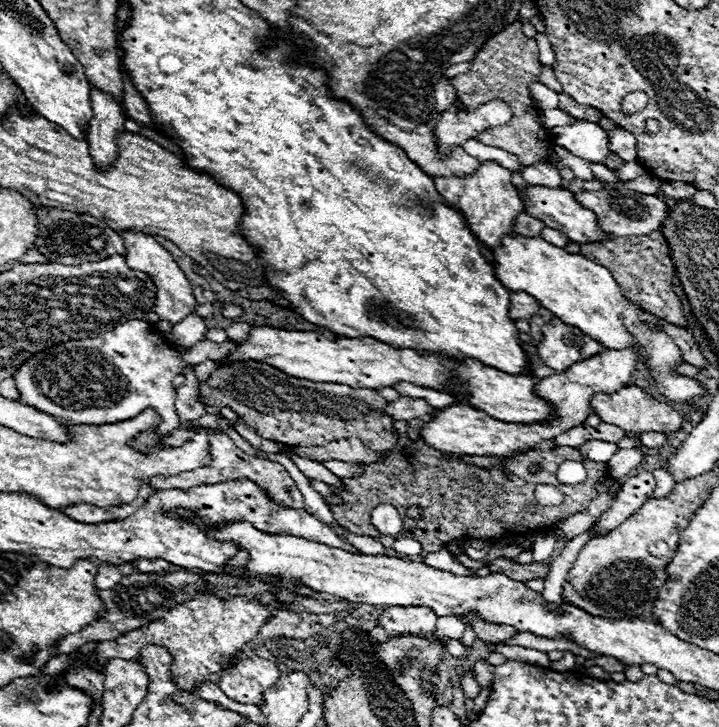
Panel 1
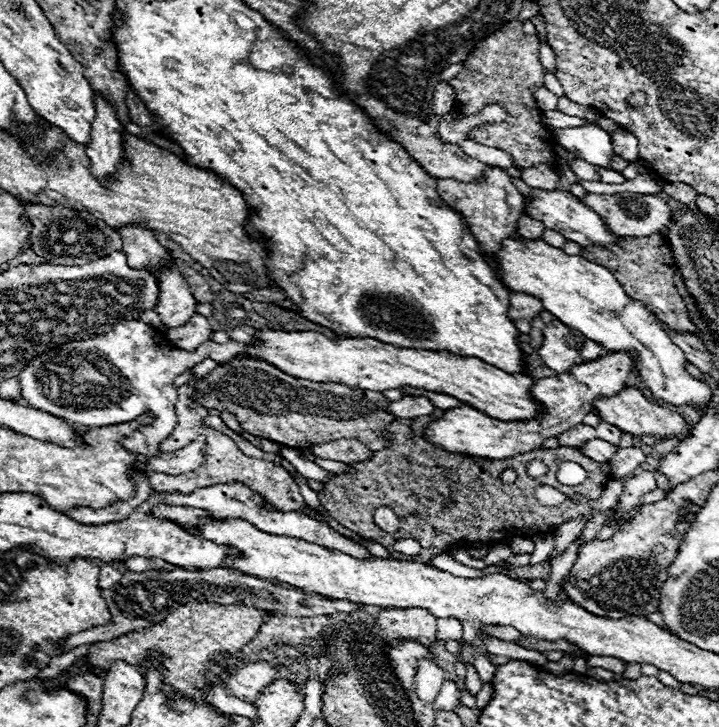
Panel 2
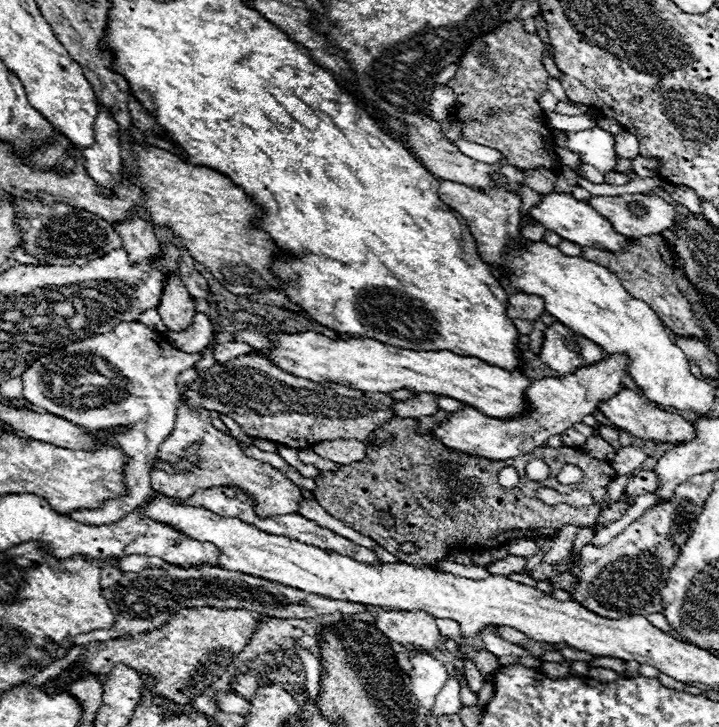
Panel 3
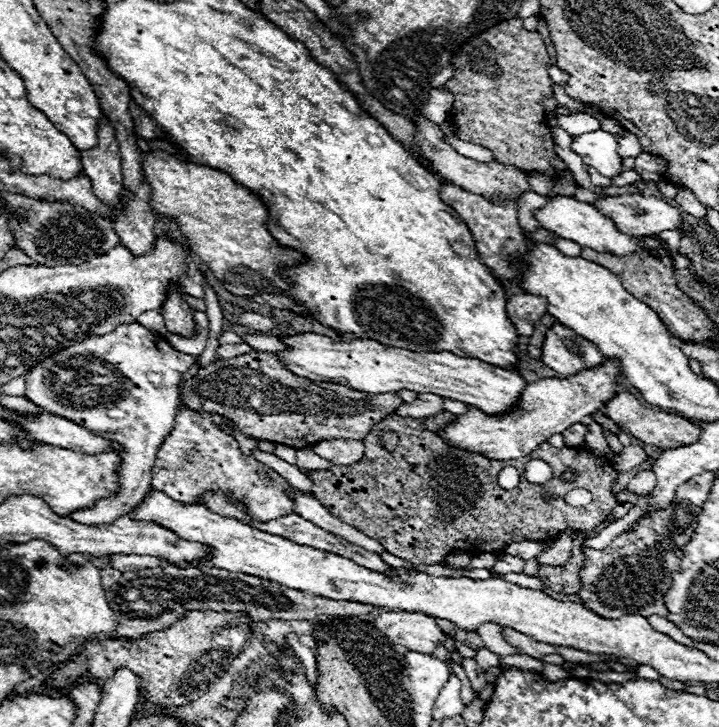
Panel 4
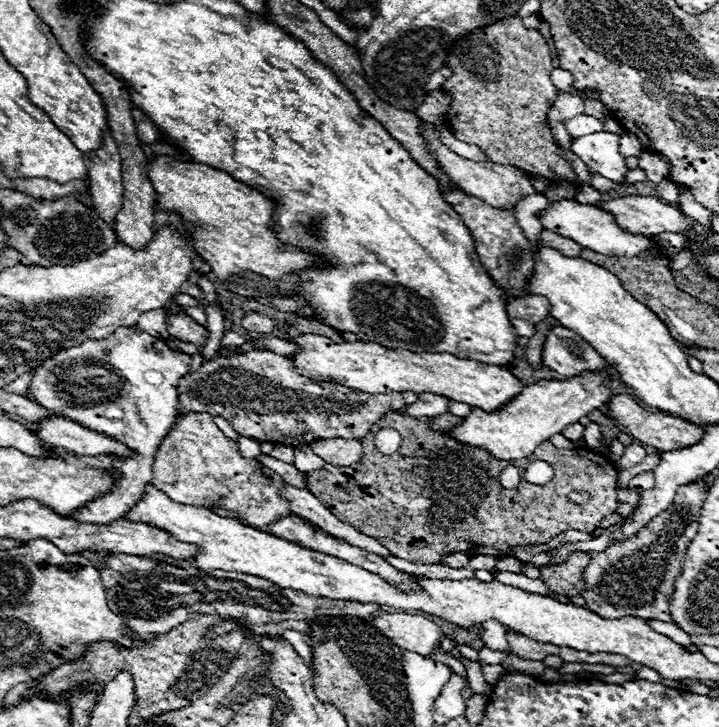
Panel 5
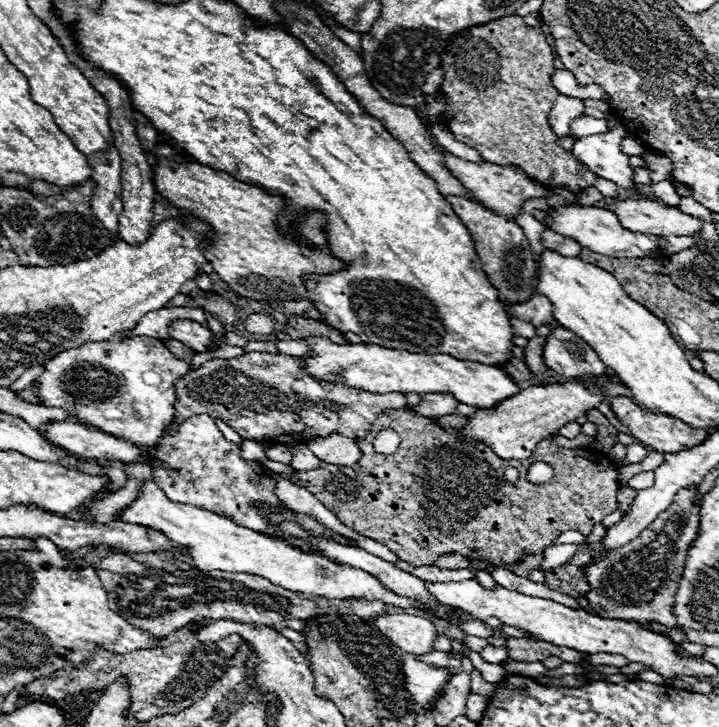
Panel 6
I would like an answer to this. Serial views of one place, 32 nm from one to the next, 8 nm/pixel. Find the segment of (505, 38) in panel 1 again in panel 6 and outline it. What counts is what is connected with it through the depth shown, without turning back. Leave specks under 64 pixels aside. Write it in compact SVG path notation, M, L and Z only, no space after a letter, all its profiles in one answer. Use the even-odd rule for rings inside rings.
M522 16L498 18L496 22L488 22L488 24L472 26L472 28L468 28L468 30L458 32L458 34L456 34L448 44L446 44L444 54L442 54L440 68L446 70L446 74L444 74L444 82L442 82L440 88L438 88L438 92L446 98L446 110L442 112L442 124L448 126L448 130L456 136L458 142L464 142L464 144L472 146L474 150L478 150L480 156L482 156L486 162L492 162L492 164L510 164L510 166L516 166L516 168L524 170L532 180L536 180L536 182L540 182L540 184L544 184L544 186L548 186L548 188L564 188L564 186L568 186L570 192L580 194L582 190L592 188L592 186L596 184L596 176L594 176L594 172L590 172L588 166L580 164L580 160L576 160L574 154L572 154L572 146L574 146L574 142L576 142L578 138L576 138L572 132L568 132L566 138L558 138L558 136L554 134L554 130L550 128L550 124L548 124L548 114L550 114L550 110L552 110L556 98L560 96L560 92L552 86L552 74L554 74L554 70L556 70L556 68L554 68L554 50L552 50L550 44L546 42L546 36L544 36L542 28L526 26Z

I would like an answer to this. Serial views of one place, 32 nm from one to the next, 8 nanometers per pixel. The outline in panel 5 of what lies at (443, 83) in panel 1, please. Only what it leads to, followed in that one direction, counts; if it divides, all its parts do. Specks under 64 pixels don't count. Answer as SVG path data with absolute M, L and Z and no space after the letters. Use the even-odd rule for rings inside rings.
M434 90L426 96L424 104L418 108L416 114L430 124L442 124L448 106L450 106L450 96L444 94L442 90Z

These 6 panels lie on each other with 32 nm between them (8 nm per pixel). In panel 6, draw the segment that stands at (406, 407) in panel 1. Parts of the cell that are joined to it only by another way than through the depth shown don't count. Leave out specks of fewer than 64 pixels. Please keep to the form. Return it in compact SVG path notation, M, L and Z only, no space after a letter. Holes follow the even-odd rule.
M426 394L424 402L414 406L414 410L422 416L438 418L438 416L446 416L446 414L456 414L456 404L458 404L458 400L450 398L450 394Z

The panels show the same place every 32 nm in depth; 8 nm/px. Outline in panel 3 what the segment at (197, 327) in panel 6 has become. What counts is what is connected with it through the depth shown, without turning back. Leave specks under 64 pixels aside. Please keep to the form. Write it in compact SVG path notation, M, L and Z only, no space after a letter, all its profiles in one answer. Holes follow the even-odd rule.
M170 276L166 280L162 302L158 306L158 314L162 314L166 328L174 330L174 332L186 330L192 324L194 304L178 276Z

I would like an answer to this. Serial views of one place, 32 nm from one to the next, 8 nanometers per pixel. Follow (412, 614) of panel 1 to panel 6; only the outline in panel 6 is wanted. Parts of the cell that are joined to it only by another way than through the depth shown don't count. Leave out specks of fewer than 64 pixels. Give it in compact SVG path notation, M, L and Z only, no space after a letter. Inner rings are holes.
M410 614L378 616L374 626L408 654L428 654L432 650L434 638L438 636L436 626L430 620Z

